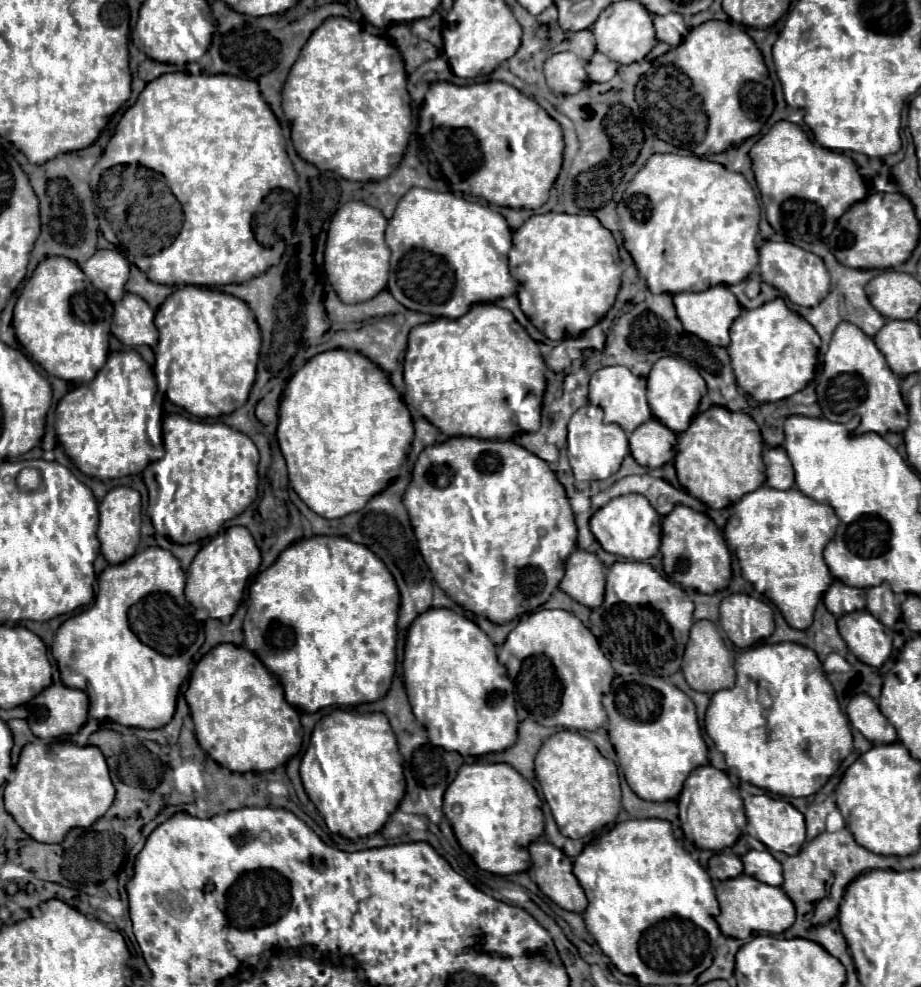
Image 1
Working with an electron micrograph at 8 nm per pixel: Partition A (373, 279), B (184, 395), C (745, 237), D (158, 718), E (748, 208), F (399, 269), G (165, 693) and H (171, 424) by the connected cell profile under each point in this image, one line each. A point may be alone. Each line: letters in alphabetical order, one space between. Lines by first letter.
A
B
C E
D G
F
H

